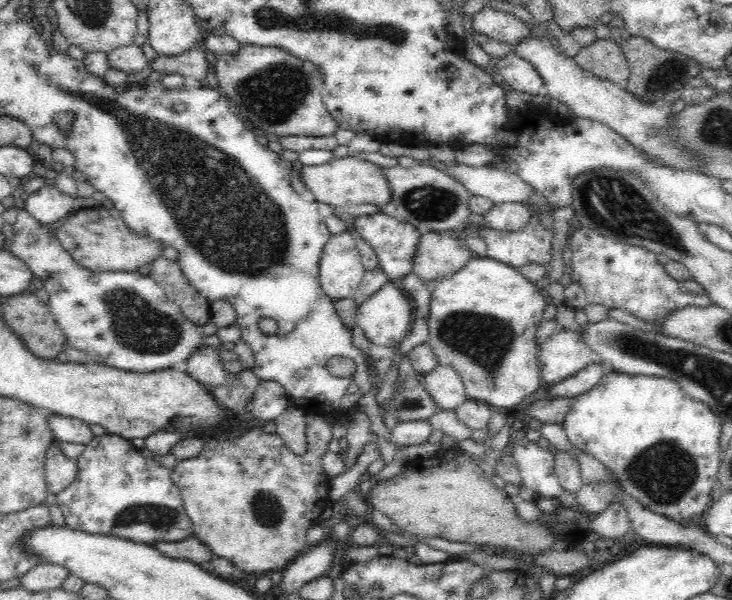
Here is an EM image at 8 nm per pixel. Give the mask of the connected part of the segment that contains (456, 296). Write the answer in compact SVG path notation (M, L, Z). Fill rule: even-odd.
M474 256L462 268L438 280L430 291L426 341L434 349L438 364L450 365L462 377L467 399L513 411L524 398L538 390L541 374L535 332L542 322L546 297L534 284L512 266L488 256Z

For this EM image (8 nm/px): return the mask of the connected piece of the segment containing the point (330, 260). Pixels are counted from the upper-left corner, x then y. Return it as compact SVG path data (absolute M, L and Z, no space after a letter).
M344 231L330 235L320 256L321 290L333 300L352 297L365 274L352 234Z

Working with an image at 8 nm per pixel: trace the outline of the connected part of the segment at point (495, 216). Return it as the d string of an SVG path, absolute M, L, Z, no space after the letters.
M518 202L493 203L482 214L483 224L497 231L521 229L530 218L527 206Z

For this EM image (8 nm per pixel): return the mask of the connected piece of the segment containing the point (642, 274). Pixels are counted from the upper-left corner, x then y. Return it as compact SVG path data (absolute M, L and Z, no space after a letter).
M580 227L580 229L572 231L569 247L572 249L573 254L572 280L581 286L590 304L603 304L608 309L623 308L643 321L657 323L670 311L683 306L706 306L711 303L702 287L694 282L692 278L682 282L670 278L670 275L666 274L664 265L658 263L656 253L639 246L614 242L595 230Z

